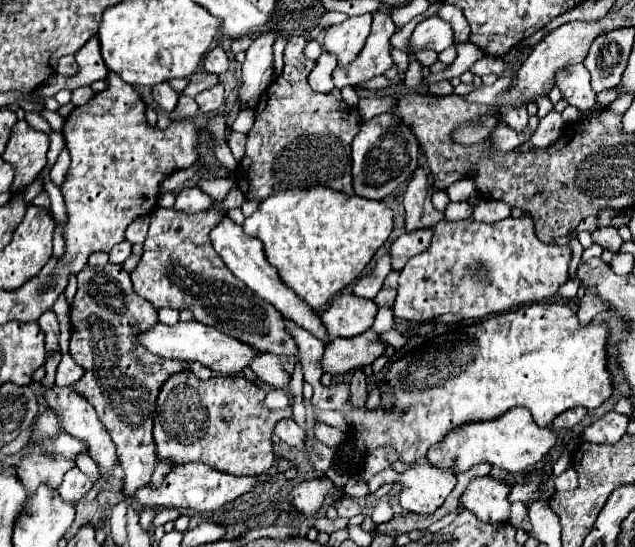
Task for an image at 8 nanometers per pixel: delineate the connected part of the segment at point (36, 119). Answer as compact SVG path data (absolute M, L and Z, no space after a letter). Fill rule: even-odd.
M31 112L31 114L27 114L27 116L25 116L25 120L27 120L27 122L29 122L29 126L33 126L35 130L41 130L41 132L45 132L45 134L53 132L53 130L51 130L51 126L49 126L49 122L47 122L41 114Z

